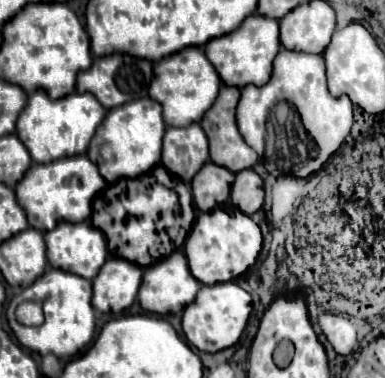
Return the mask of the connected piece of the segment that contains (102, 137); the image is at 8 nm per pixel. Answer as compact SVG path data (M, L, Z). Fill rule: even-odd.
M151 98L131 100L107 112L105 124L101 124L101 132L93 136L87 156L101 168L101 176L105 176L109 184L115 184L119 178L137 178L161 162L163 132L165 122L161 118L161 104Z

